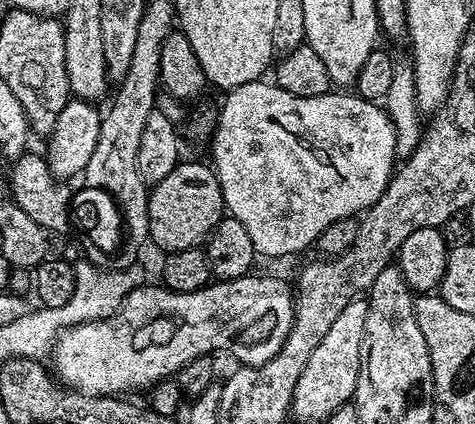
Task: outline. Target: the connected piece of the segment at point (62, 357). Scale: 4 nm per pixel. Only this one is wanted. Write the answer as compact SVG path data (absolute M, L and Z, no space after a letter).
M249 272L243 278L229 282L216 280L201 290L181 294L175 294L160 284L145 284L130 292L130 296L126 296L108 318L61 330L50 354L51 369L67 389L78 394L89 394L92 398L128 396L131 390L147 391L157 382L179 375L190 360L211 355L211 350L229 350L237 358L237 363L245 366L266 364L278 354L286 336L290 336L295 315L294 290L283 278L260 277Z

